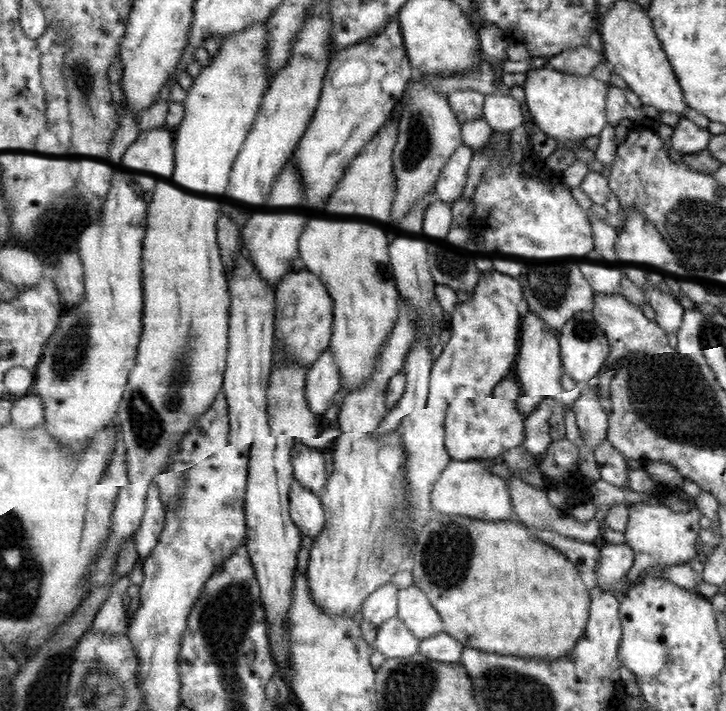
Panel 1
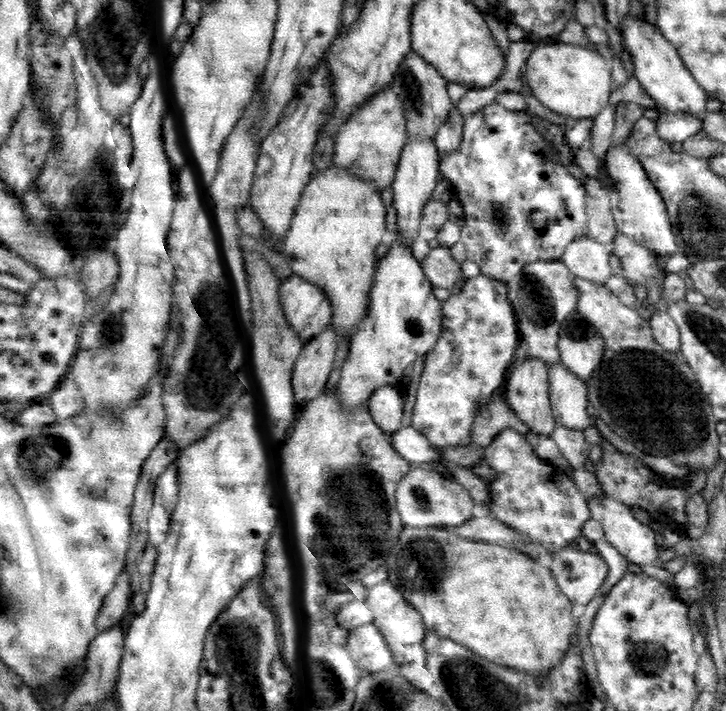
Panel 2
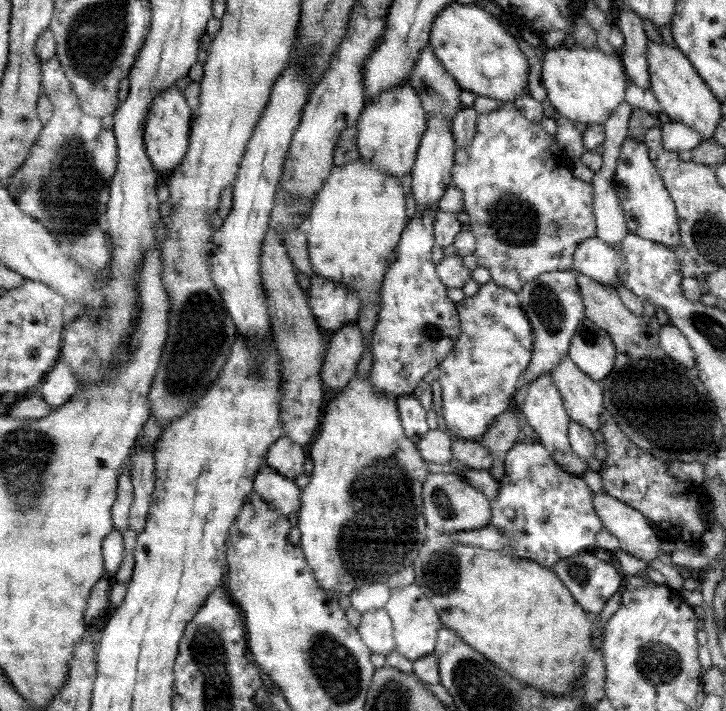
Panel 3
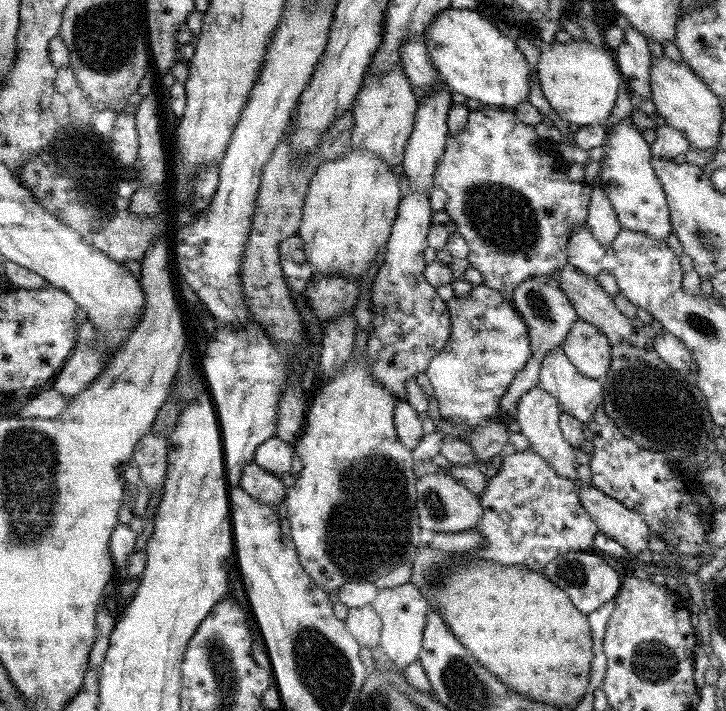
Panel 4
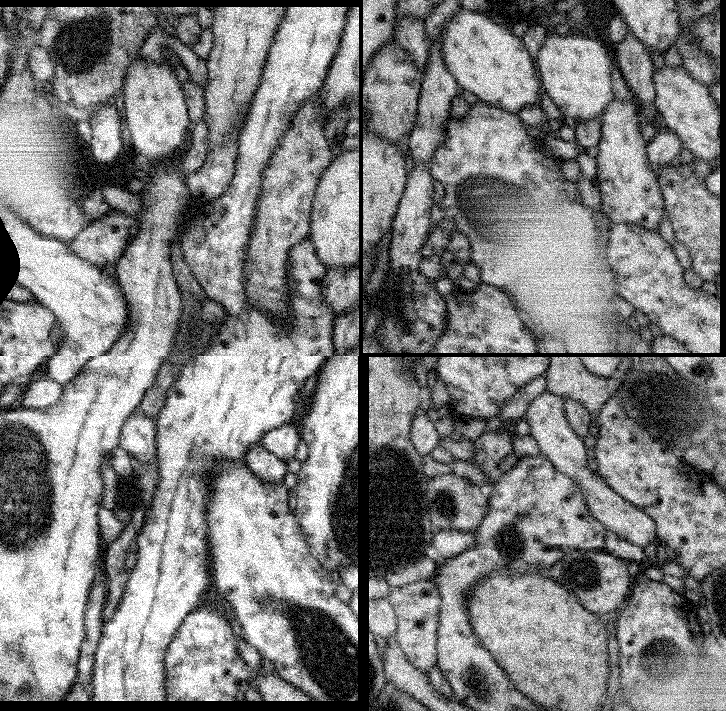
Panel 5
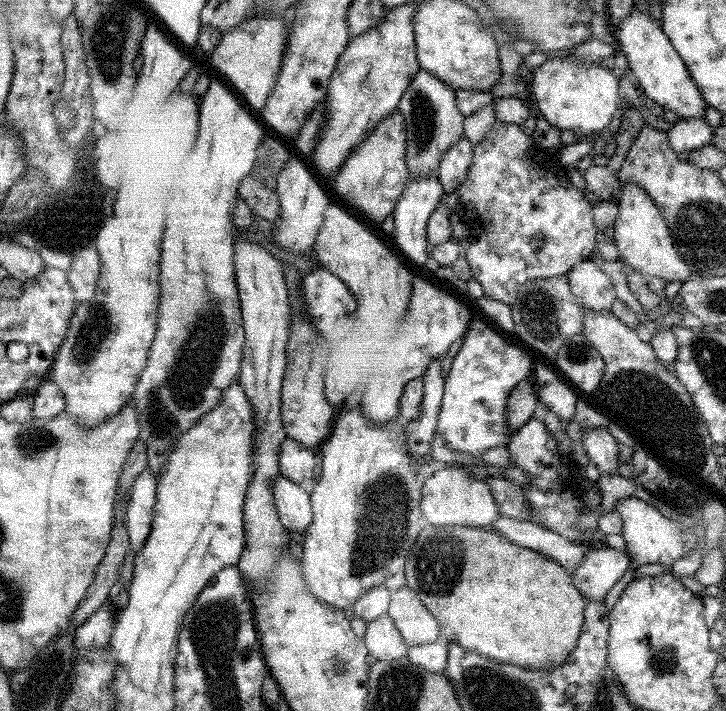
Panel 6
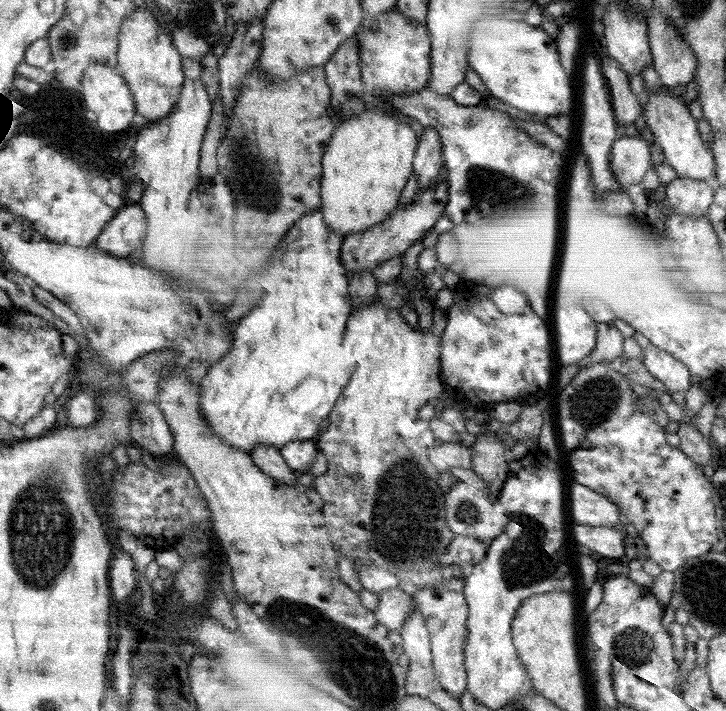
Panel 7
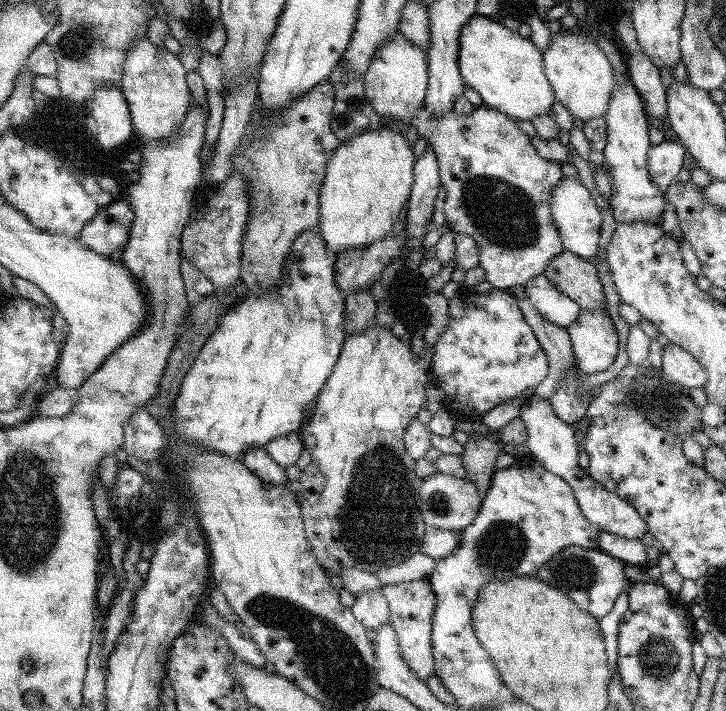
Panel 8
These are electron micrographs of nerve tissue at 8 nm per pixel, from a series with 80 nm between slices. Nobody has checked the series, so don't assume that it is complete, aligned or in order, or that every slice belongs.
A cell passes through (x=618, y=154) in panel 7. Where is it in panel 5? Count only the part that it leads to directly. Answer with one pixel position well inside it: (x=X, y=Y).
(x=664, y=145)

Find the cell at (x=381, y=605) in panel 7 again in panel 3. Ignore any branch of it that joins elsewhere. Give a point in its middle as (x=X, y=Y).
(x=376, y=628)

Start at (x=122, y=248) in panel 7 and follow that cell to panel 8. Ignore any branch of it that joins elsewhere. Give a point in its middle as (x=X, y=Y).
(x=111, y=232)

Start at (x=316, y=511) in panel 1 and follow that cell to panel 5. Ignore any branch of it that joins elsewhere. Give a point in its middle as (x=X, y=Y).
(x=271, y=470)

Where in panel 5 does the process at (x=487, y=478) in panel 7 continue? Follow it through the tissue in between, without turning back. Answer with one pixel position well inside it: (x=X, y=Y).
(x=489, y=449)

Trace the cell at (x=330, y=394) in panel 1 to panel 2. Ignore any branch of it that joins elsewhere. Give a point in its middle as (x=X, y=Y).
(x=311, y=372)

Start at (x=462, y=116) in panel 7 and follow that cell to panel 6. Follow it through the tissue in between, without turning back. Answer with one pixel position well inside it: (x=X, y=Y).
(x=526, y=226)

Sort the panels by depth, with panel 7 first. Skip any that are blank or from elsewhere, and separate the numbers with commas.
7, 8, 5, 4, 3, 2, 6, 1

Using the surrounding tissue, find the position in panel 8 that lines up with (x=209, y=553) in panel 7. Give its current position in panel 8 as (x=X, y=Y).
(x=193, y=545)

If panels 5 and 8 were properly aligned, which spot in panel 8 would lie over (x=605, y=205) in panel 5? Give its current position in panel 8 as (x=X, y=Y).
(x=612, y=208)

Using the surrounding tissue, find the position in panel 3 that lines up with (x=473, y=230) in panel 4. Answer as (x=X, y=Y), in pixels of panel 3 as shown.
(x=481, y=229)

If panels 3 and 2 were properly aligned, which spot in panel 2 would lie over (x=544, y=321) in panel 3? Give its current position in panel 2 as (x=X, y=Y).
(x=530, y=315)

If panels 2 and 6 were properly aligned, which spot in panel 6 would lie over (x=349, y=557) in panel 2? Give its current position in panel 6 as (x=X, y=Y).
(x=379, y=556)

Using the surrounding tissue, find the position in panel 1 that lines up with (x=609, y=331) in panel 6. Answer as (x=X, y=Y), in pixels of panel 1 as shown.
(x=612, y=307)

